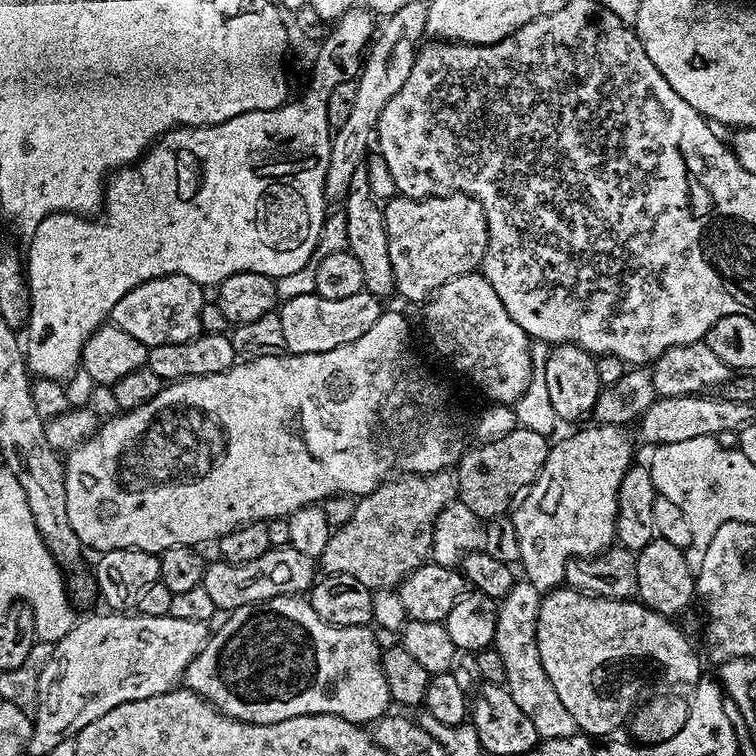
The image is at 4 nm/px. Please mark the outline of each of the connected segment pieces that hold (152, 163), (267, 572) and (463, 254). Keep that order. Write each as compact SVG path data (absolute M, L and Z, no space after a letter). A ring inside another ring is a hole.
M353 6L346 10L331 25L330 31L319 41L320 49L316 52L316 61L312 64L312 77L308 80L308 89L300 96L297 104L285 102L281 108L274 110L250 110L246 114L238 114L238 118L230 118L221 124L211 124L201 128L172 128L164 133L135 164L127 168L119 169L112 173L104 189L104 203L102 205L102 217L89 218L77 216L75 212L55 212L50 214L34 230L34 234L27 241L26 248L26 275L28 278L28 293L32 299L30 318L26 325L26 359L28 371L33 377L42 380L67 381L68 378L80 368L80 355L90 338L99 330L101 324L111 317L114 306L125 294L130 294L134 286L142 286L142 282L150 282L154 278L162 278L170 274L182 274L186 278L194 278L202 286L218 286L230 274L242 274L253 272L254 274L266 274L273 278L297 273L310 262L316 247L319 244L320 235L324 229L326 219L326 199L324 187L326 186L327 167L330 163L330 148L333 129L328 126L326 118L326 102L330 98L330 90L338 86L338 82L350 82L356 80L361 73L361 65L365 61L365 55L374 37L373 13L363 6Z
M273 546L262 554L262 558L254 558L254 562L231 564L219 558L213 559L204 570L202 587L214 606L221 613L231 614L236 608L250 606L258 602L266 602L275 596L298 596L311 589L318 576L318 564L315 559L306 554L298 554L290 546Z
M455 192L449 196L431 196L415 200L409 196L393 195L393 200L383 205L386 241L389 246L390 264L393 267L395 291L408 300L423 302L438 286L459 276L477 271L488 253L488 223L482 206L472 196Z

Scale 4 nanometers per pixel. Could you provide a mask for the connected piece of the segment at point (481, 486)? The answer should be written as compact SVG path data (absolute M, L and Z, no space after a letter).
M518 426L505 436L475 446L477 448L470 449L465 456L463 453L455 465L456 491L459 503L470 506L480 520L487 522L495 516L505 515L517 497L536 481L548 457L550 440L547 435Z

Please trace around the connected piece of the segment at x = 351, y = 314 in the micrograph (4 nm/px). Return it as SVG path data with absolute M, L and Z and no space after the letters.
M362 291L350 294L350 298L322 298L316 292L290 298L279 305L283 337L287 351L291 354L322 354L334 350L334 346L346 346L354 338L362 338L374 322L378 322L382 311L381 297Z

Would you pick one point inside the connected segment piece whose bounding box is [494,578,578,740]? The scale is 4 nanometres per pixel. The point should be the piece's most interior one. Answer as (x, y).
(516, 642)

